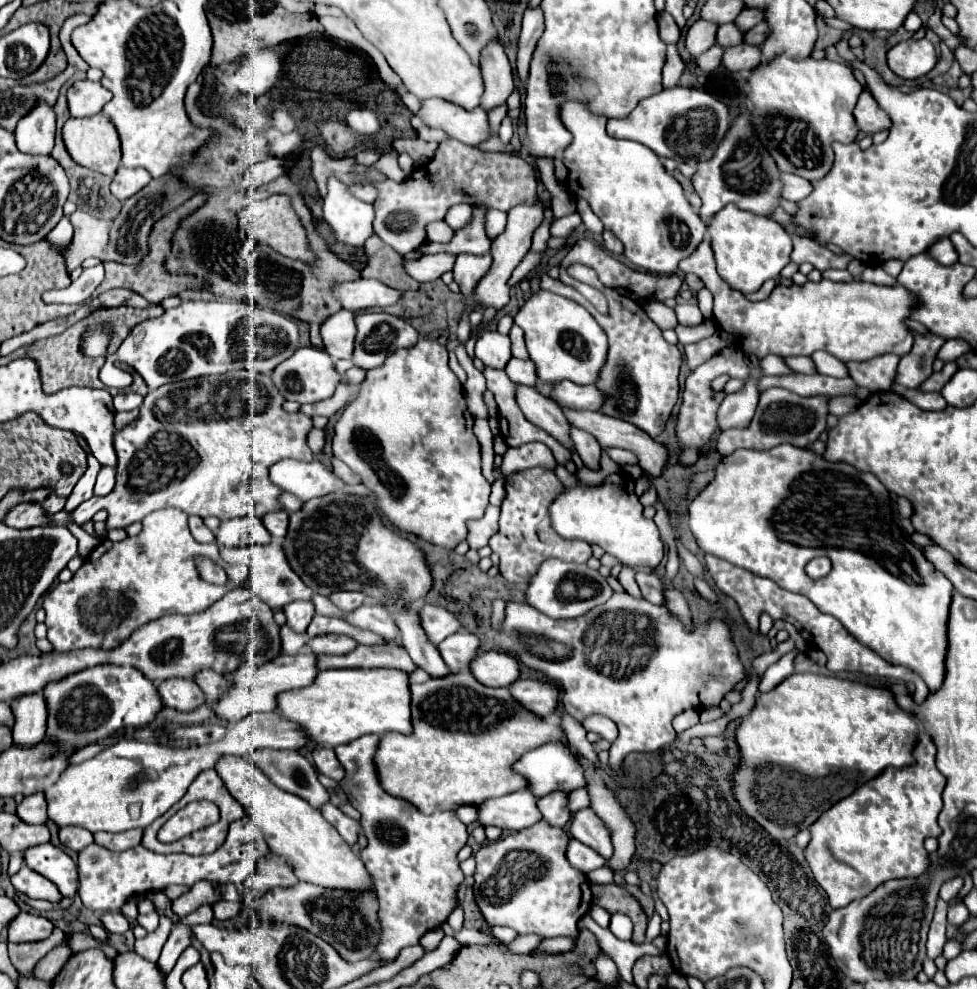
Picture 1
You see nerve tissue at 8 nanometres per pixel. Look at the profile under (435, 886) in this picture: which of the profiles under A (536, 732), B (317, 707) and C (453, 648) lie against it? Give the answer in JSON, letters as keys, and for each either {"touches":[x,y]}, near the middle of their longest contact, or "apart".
{"A":{"touches":[384,787]},"B":{"touches":[357,738]},"C":"apart"}

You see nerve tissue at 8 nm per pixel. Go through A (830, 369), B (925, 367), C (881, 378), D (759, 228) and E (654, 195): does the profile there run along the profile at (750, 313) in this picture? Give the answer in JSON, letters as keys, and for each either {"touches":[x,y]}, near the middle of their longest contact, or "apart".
{"A":{"touches":[829,353]},"B":{"touches":[912,345]},"C":{"touches":[873,356]},"D":{"touches":[716,268]},"E":{"touches":[690,253]}}

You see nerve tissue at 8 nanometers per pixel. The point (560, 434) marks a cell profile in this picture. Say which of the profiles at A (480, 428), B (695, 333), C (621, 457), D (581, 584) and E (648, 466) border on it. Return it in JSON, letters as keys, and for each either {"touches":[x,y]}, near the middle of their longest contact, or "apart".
{"A":"apart","B":"apart","C":"apart","D":"apart","E":{"touches":[565,417]}}

